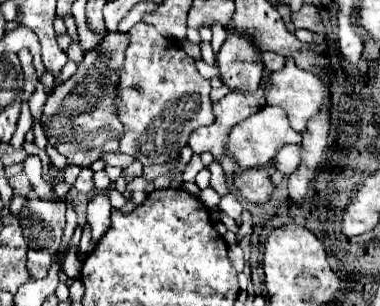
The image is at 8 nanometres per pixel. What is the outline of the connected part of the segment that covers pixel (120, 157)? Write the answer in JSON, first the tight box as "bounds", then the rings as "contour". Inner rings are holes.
{"bounds":[99,153,135,167],"contour":[[[103,153],[103,157],[99,157],[105,165],[113,165],[113,167],[129,167],[135,159],[129,157],[129,155],[123,155],[123,153]]]}

